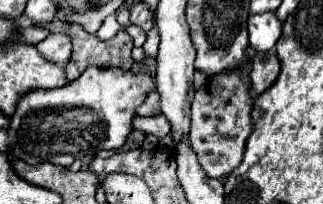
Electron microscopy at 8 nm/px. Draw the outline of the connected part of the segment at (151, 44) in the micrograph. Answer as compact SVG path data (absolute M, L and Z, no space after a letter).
M154 25L154 27L152 27L152 31L148 33L148 39L146 39L144 47L142 47L142 49L146 51L146 55L148 55L148 57L156 57L156 51L158 51L158 41L160 41L160 39L158 39L158 27Z

